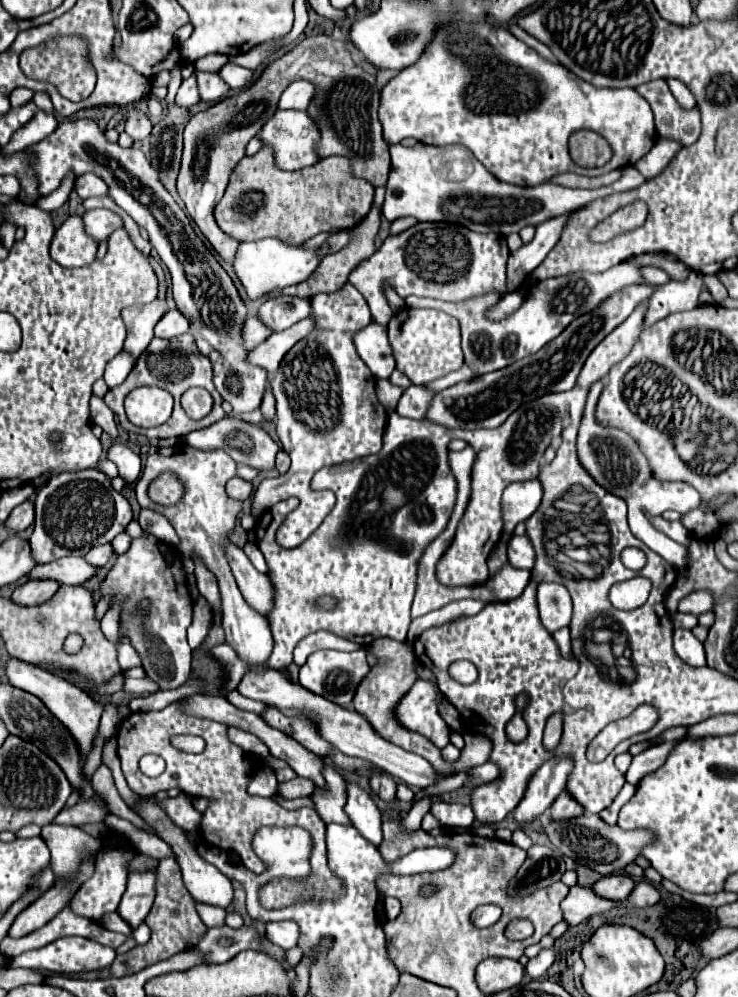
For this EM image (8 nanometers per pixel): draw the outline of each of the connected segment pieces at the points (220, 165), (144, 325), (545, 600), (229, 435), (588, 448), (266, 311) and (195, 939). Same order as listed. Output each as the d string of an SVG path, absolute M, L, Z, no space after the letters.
M327 35L307 37L283 57L269 63L251 87L243 89L237 95L225 97L207 111L193 115L185 127L185 149L177 177L177 191L187 207L189 217L225 261L231 261L235 257L239 243L219 229L213 217L213 209L225 193L235 163L245 157L247 143L259 133L269 115L277 111L279 95L297 79L305 79L315 85L315 97L321 99L321 107L325 109L321 115L325 115L325 121L329 121L321 125L325 131L321 131L317 147L319 157L347 157L351 163L351 175L369 179L373 187L383 187L387 183L391 159L389 145L381 135L381 123L377 117L379 89L375 85L375 75L363 71L353 63L343 41L335 41Z
M155 299L147 305L131 305L123 309L123 321L127 327L125 351L129 351L135 359L145 351L149 341L153 339L153 327L165 315L167 301Z
M541 583L539 613L541 613L541 623L551 634L561 627L568 627L572 617L572 600L569 591L559 583Z
M223 419L223 421L217 421L205 429L199 429L199 431L191 431L185 441L193 447L199 447L203 449L203 445L221 445L235 463L243 463L243 465L249 465L257 471L271 471L275 467L275 455L279 451L279 445L257 425L251 425L251 423L243 423L243 421L231 421L231 419Z
M597 381L595 385L589 387L589 395L587 395L587 403L585 403L585 413L579 425L579 435L577 435L577 455L579 455L579 463L583 463L583 467L587 469L587 473L601 485L605 487L611 495L621 497L627 507L629 507L629 527L633 531L635 537L639 537L651 551L655 551L657 555L661 555L667 563L671 563L677 571L681 571L685 567L685 557L687 557L687 549L681 543L675 543L673 539L669 539L667 535L663 535L661 531L653 529L651 525L651 517L661 515L667 509L679 511L681 515L701 507L701 495L697 493L697 489L693 489L687 483L669 483L669 481L657 481L647 465L645 455L639 451L639 447L635 445L635 441L621 429L609 429L603 427L595 421L593 413L595 413L595 405L597 399L603 391L603 383Z
M277 295L277 297L267 299L259 307L257 315L267 327L271 327L271 331L283 331L295 325L297 321L309 317L309 313L311 313L309 299Z
M165 857L159 861L157 867L157 883L155 883L155 903L145 919L145 923L151 927L151 939L145 945L137 945L127 953L121 953L121 957L117 955L115 963L111 965L111 971L115 977L123 977L123 975L131 975L137 973L157 961L169 959L171 955L191 949L195 947L195 943L199 943L199 935L203 935L203 931L207 931L207 927L203 925L197 909L195 909L195 901L191 899L189 891L183 885L181 879L181 871L179 865L173 857Z

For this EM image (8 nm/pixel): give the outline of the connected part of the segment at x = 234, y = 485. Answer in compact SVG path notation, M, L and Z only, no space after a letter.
M231 477L227 481L227 495L231 495L231 499L245 501L251 497L251 493L253 493L253 485L249 481L243 481L239 477Z

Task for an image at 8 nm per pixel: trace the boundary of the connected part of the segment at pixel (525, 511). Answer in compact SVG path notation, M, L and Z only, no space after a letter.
M537 479L511 483L503 491L503 501L501 501L503 533L513 533L518 523L529 519L539 507L541 497L543 489Z

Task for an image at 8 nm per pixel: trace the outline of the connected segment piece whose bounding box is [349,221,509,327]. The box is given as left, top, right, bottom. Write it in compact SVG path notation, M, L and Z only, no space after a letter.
M423 221L399 235L389 235L371 259L359 263L359 267L349 275L349 281L365 295L375 323L385 327L393 317L393 311L385 299L383 285L395 289L403 299L417 295L441 301L465 301L491 291L505 293L507 257L509 249L505 237L497 233L485 235L455 223Z

